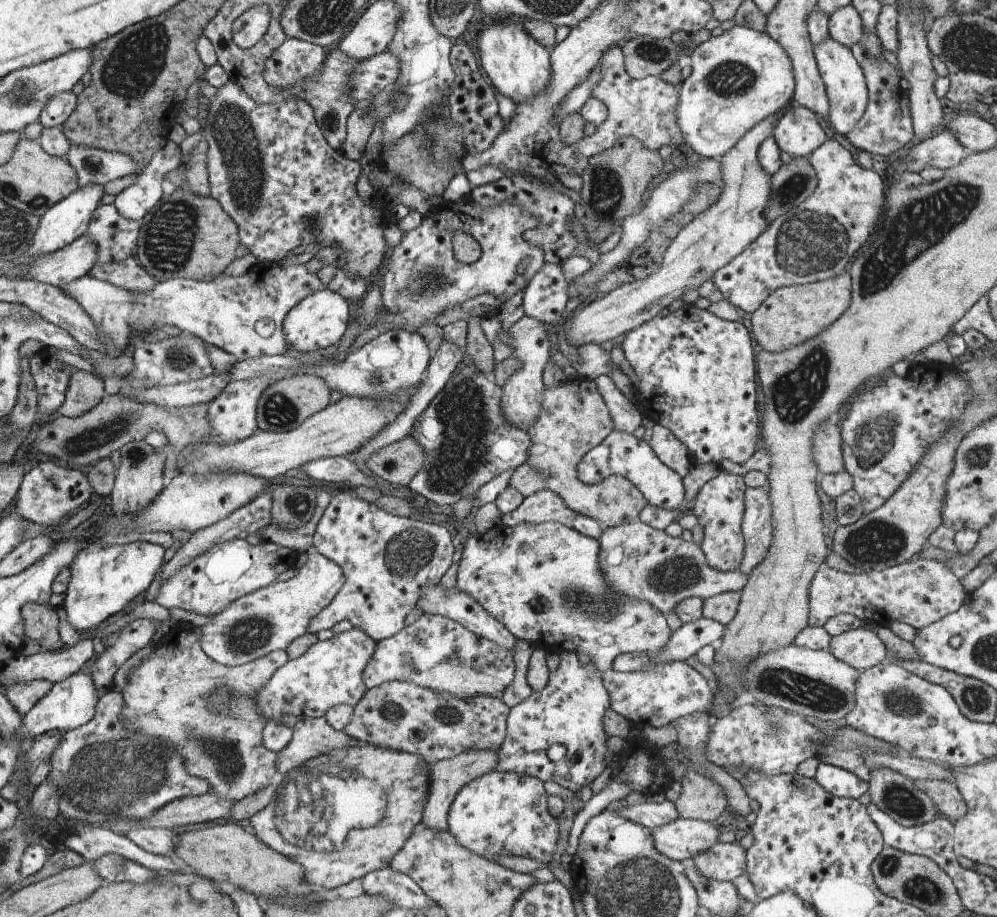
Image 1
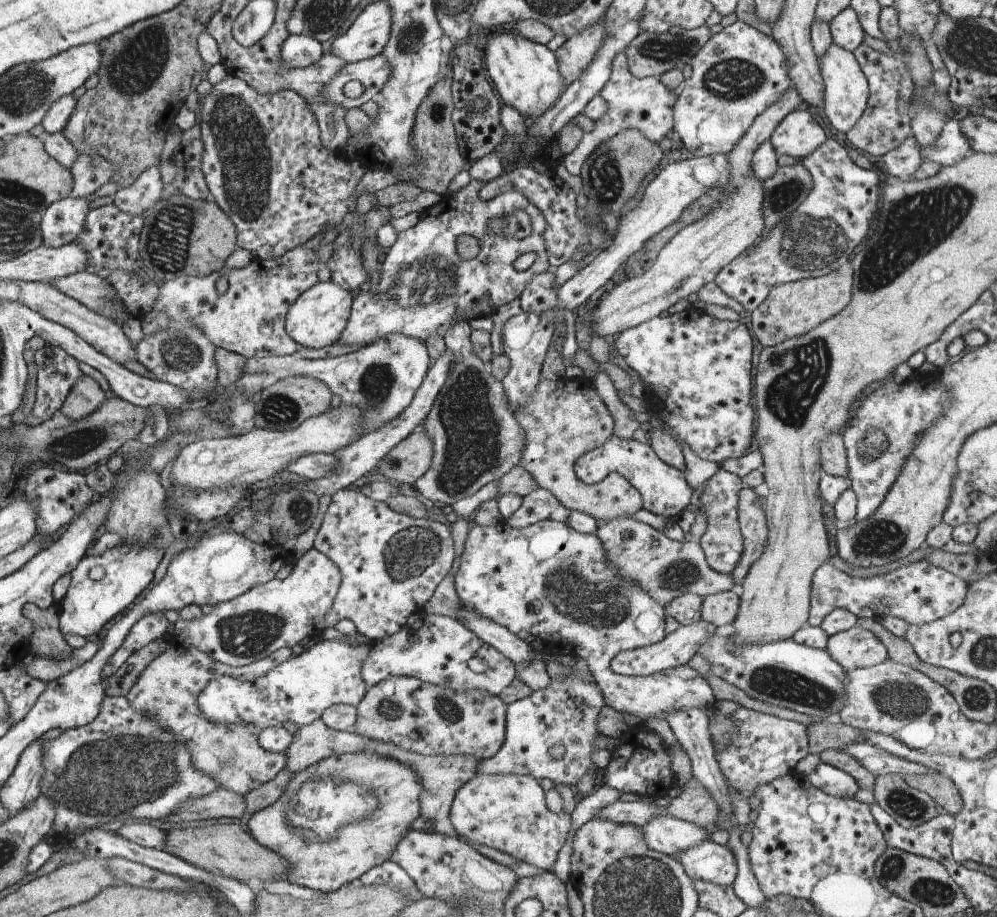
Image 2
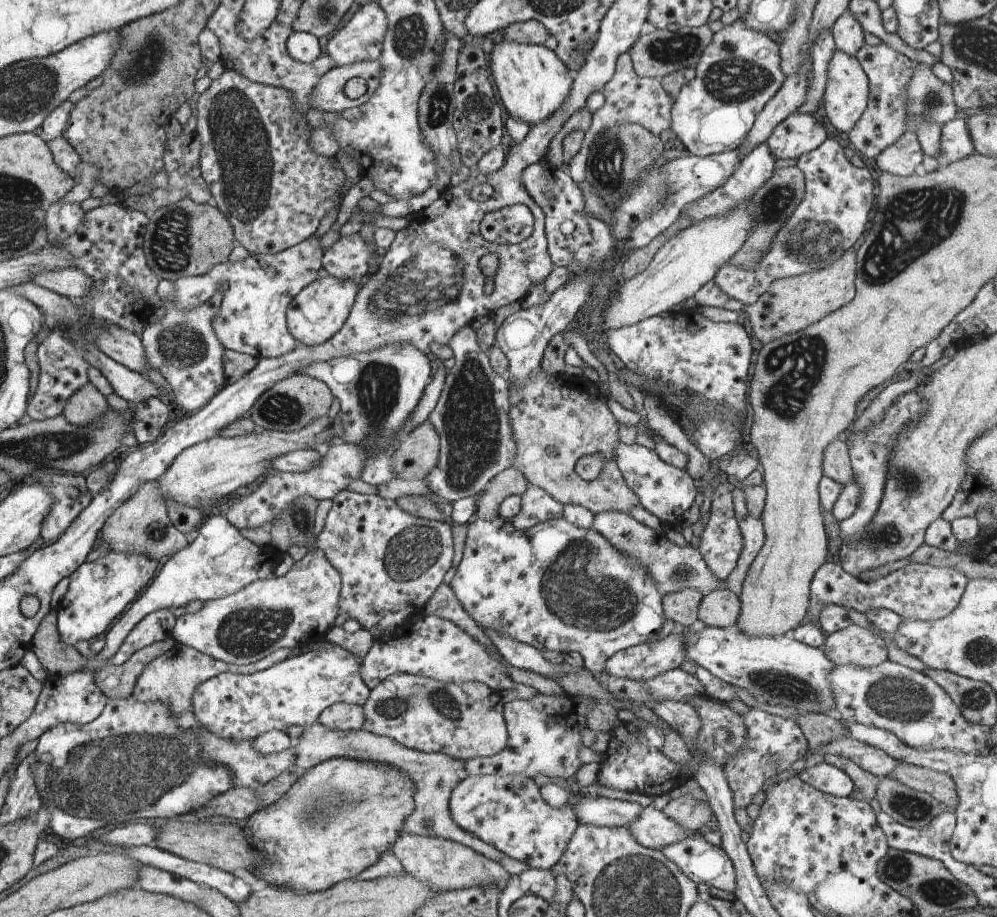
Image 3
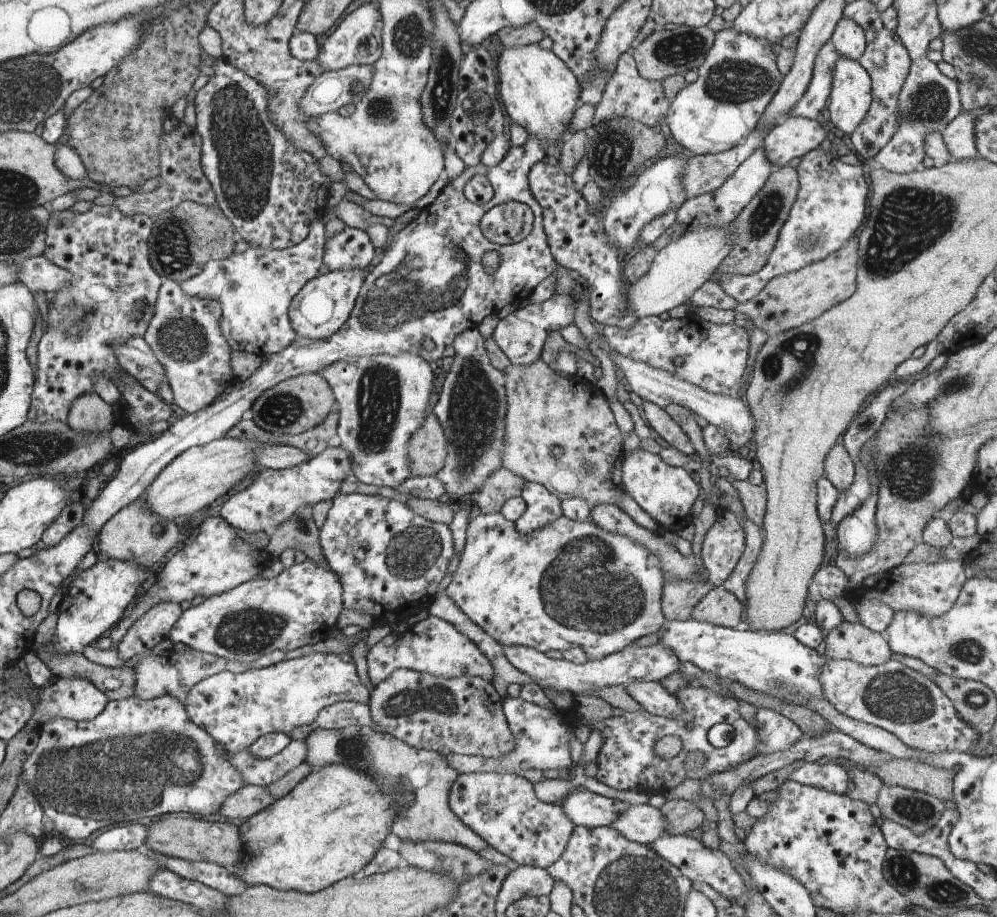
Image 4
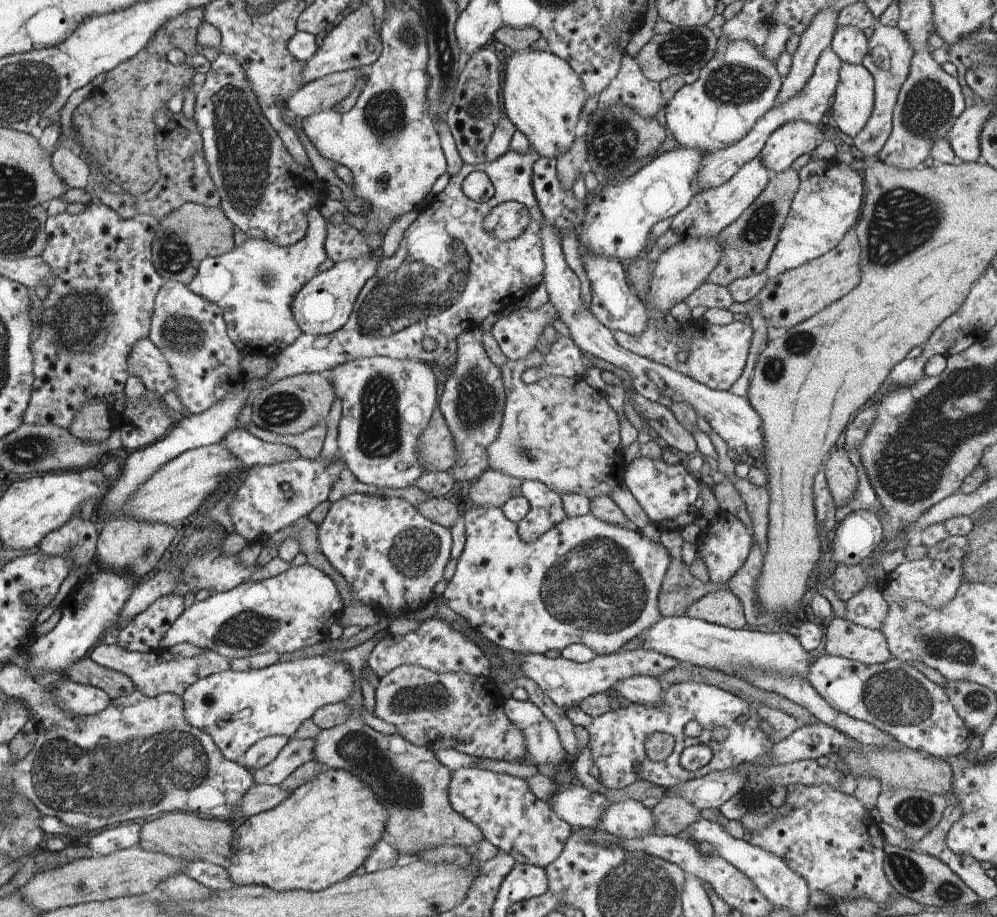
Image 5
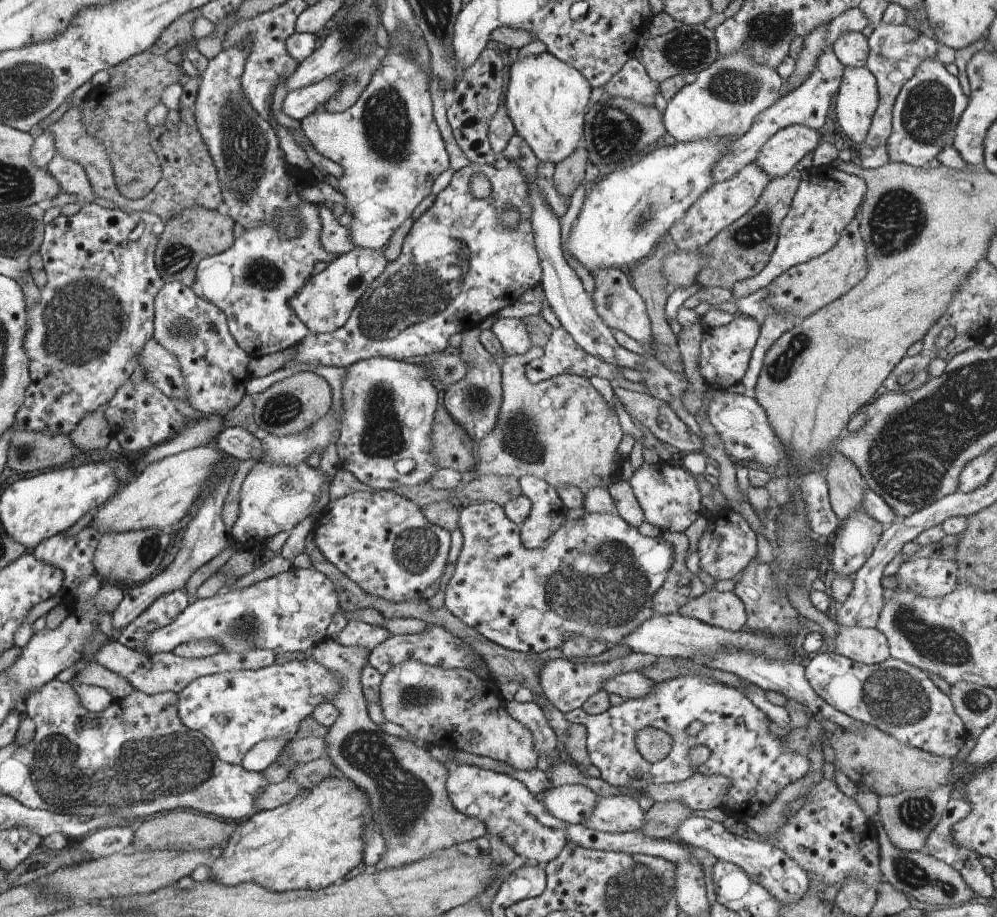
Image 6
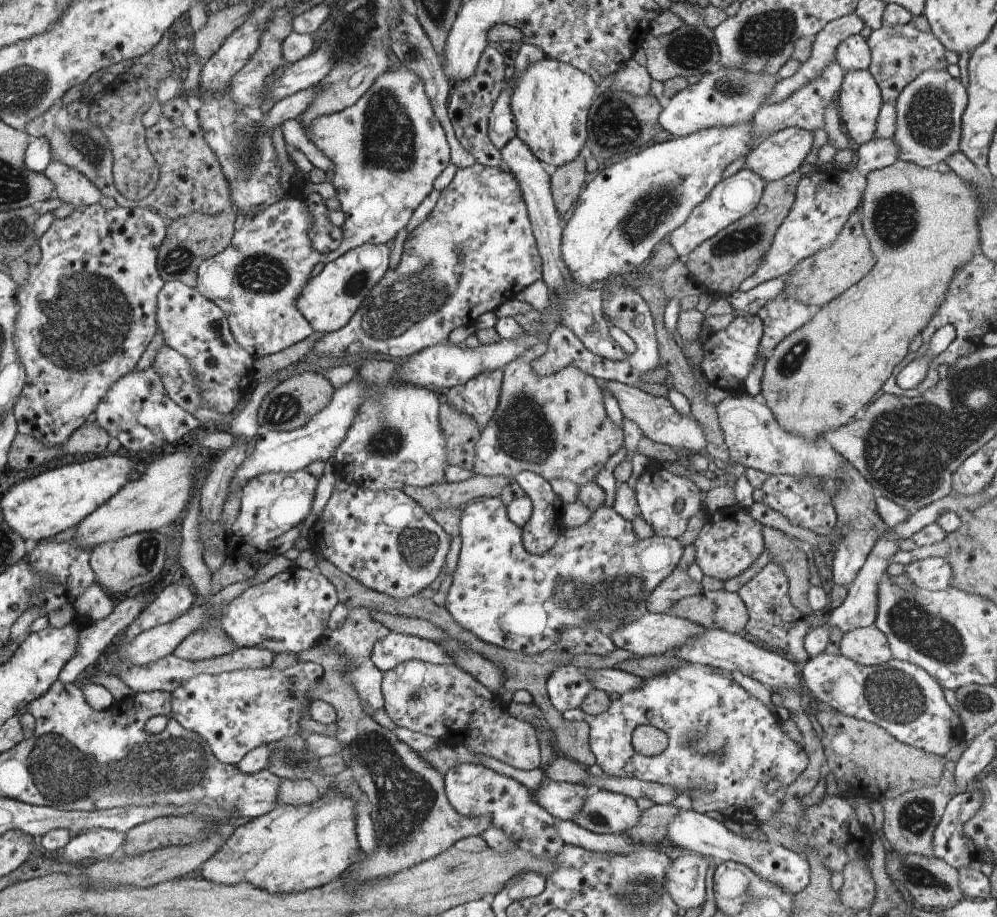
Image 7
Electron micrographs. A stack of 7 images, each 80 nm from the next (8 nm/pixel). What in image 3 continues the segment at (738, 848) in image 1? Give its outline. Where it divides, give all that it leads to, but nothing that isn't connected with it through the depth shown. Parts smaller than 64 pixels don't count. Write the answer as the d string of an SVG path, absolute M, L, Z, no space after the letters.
M702 833L668 844L660 848L660 852L692 882L728 893L736 890L736 874L728 854L721 847L706 842Z

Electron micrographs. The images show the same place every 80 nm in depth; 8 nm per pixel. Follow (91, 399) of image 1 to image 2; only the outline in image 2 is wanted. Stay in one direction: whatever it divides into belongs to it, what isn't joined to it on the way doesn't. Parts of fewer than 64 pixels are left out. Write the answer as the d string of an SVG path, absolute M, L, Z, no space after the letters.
M83 374L81 380L69 394L65 404L61 406L60 412L68 418L80 420L92 412L96 412L105 400L105 392L102 391L98 382Z

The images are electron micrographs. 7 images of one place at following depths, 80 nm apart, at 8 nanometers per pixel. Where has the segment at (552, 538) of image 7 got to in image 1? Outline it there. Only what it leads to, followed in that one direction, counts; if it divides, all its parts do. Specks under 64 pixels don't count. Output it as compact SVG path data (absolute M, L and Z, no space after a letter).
M546 488L523 497L522 504L516 510L501 516L501 525L515 527L520 523L537 525L548 521L571 527L578 516L555 492Z

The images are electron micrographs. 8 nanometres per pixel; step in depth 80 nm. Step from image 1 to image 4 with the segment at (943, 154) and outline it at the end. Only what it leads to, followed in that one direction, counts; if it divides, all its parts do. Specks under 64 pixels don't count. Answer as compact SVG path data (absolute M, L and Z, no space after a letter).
M981 111L959 114L941 132L949 155L956 160L975 159L979 156L976 148L974 125Z

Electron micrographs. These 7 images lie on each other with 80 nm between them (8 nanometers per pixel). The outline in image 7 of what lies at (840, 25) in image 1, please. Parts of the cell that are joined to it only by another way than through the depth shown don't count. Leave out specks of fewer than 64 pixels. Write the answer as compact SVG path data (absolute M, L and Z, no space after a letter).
M861 35L849 36L836 47L835 61L845 72L866 70L871 63L871 50Z

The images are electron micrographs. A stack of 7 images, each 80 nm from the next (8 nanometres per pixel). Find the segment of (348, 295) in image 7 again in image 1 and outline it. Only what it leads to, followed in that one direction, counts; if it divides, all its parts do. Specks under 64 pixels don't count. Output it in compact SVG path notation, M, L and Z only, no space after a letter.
M328 288L311 294L285 317L282 328L286 344L291 349L303 352L327 349L330 345L339 343L340 337L352 321L352 313L353 305Z

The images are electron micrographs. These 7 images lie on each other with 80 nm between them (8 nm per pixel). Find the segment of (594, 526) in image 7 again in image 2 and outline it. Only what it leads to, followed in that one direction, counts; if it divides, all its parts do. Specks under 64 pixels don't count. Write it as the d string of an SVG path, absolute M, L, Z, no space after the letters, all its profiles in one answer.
M505 521L502 523L495 523L494 526L476 525L468 533L464 552L460 560L460 567L454 578L454 584L457 595L465 607L474 610L474 614L478 614L478 616L482 616L482 618L486 618L486 620L491 620L492 622L496 622L496 624L507 628L514 636L517 636L520 640L526 642L526 644L535 651L560 656L572 655L576 657L577 655L580 655L586 660L586 666L588 666L592 673L598 688L602 691L606 706L612 707L614 710L621 713L628 712L628 714L632 714L632 716L638 716L638 718L641 718L642 724L643 720L648 720L648 718L664 719L666 714L676 712L676 710L690 710L690 708L705 710L708 706L713 706L716 703L714 693L712 693L712 688L708 685L708 681L702 678L702 676L700 676L694 668L691 668L688 663L684 666L677 666L676 668L669 668L668 670L662 670L662 672L656 672L656 674L652 674L652 676L620 676L620 674L616 674L616 672L610 668L612 658L618 653L650 646L650 644L660 642L660 640L666 637L666 632L664 632L664 624L666 624L664 619L666 614L664 607L658 600L654 600L650 594L646 594L646 590L640 588L638 584L626 582L626 580L622 578L622 574L618 574L618 568L614 568L614 566L611 566L608 563L602 541L597 535L578 532L567 523L558 521L540 521L527 526L526 528L512 528L512 526L508 525Z

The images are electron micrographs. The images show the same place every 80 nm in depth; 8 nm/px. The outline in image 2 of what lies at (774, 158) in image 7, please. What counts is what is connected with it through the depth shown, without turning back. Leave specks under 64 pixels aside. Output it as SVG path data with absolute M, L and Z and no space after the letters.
M799 107L778 123L769 139L778 157L782 154L804 159L826 139L824 127L812 117L807 107Z

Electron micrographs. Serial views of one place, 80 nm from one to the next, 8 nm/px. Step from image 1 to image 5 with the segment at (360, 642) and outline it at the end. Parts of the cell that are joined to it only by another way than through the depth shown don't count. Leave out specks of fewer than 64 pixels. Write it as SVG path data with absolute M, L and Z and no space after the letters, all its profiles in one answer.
M324 655L277 662L263 669L245 671L227 670L211 674L190 685L181 696L185 703L185 717L191 725L206 731L227 759L242 763L246 751L255 742L270 735L292 738L298 727L323 706L345 701L353 694L354 674L344 661L332 660Z

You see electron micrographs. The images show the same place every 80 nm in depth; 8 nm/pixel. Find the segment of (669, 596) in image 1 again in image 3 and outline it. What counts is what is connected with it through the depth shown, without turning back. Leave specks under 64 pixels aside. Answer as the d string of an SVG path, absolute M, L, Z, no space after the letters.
M618 510L600 512L594 515L592 529L608 538L616 550L628 556L634 556L652 576L662 597L670 592L680 592L684 588L700 590L704 595L725 588L723 582L710 572L698 548L690 543L686 546L676 546L665 536L656 534L652 527L644 526L634 520L628 513L618 512Z

